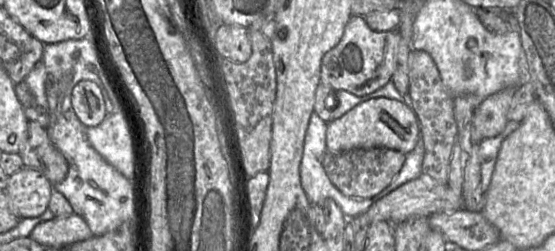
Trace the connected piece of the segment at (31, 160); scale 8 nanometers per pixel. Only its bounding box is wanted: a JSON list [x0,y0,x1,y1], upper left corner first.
[19,122,68,184]

